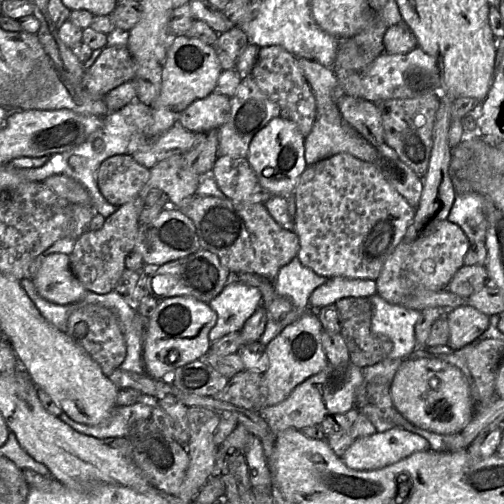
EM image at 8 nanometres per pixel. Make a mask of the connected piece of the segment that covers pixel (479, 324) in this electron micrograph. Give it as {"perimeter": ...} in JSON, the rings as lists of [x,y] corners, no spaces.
{"perimeter":[[[465,303],[448,310],[445,317],[449,325],[446,345],[453,351],[474,342],[490,324],[490,316]]]}

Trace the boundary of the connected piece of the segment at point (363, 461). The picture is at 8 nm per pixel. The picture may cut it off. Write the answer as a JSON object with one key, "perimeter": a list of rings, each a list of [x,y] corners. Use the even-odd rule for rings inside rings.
{"perimeter":[[[392,428],[355,440],[341,459],[353,470],[375,470],[428,449],[430,444],[424,437]]]}

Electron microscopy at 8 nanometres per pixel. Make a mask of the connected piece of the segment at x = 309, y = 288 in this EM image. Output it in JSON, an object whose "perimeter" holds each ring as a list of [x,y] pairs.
{"perimeter":[[[298,257],[292,259],[277,273],[274,281],[276,296],[288,298],[294,308],[304,311],[309,308],[312,292],[324,284],[327,278],[304,266]]]}

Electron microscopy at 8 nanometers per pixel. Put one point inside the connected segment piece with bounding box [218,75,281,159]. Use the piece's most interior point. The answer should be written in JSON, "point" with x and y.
{"point":[250,109]}

